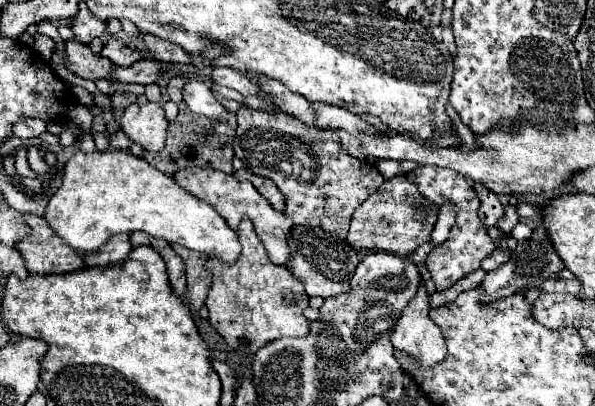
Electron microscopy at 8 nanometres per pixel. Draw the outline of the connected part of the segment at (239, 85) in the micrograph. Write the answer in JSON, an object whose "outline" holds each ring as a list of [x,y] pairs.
{"outline":[[[215,66],[211,70],[211,80],[221,84],[221,86],[227,86],[227,88],[233,88],[237,92],[241,92],[243,96],[259,96],[259,88],[253,80],[249,80],[247,76],[243,76],[241,72],[233,70],[233,68],[223,68],[223,66]]]}

